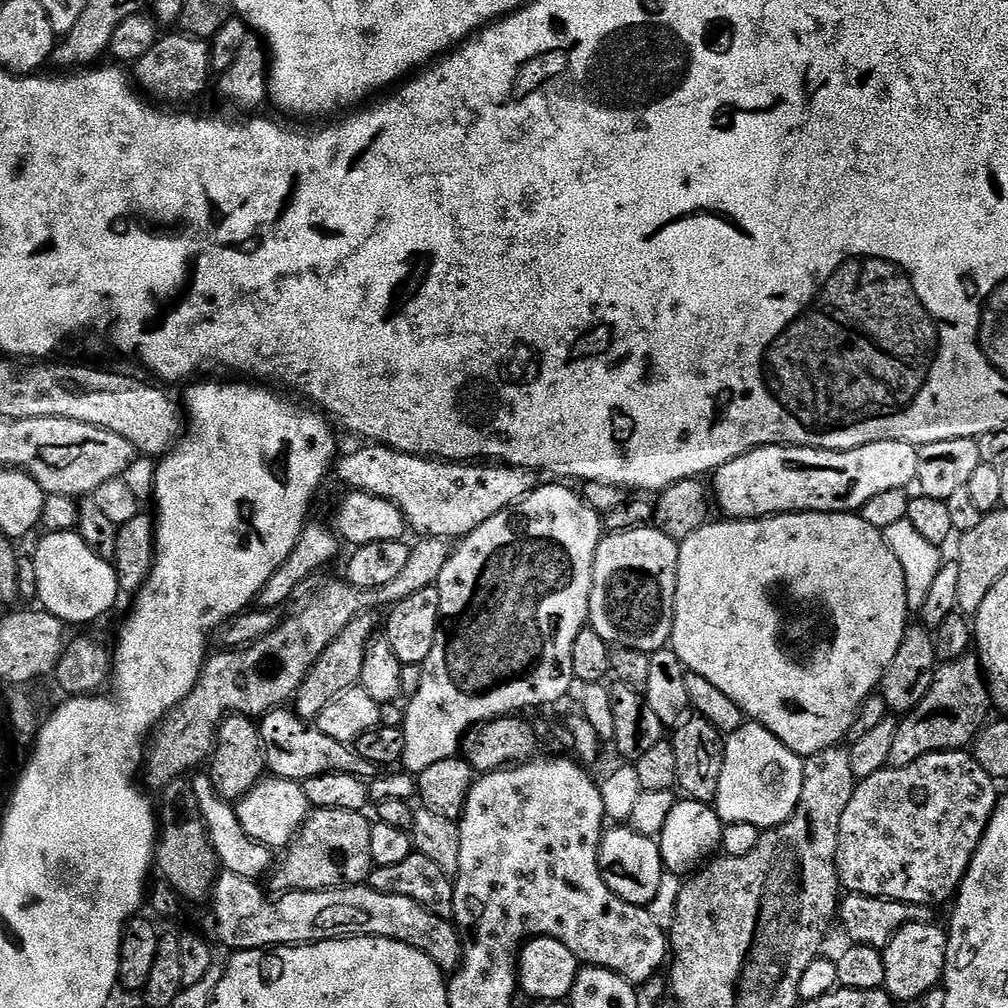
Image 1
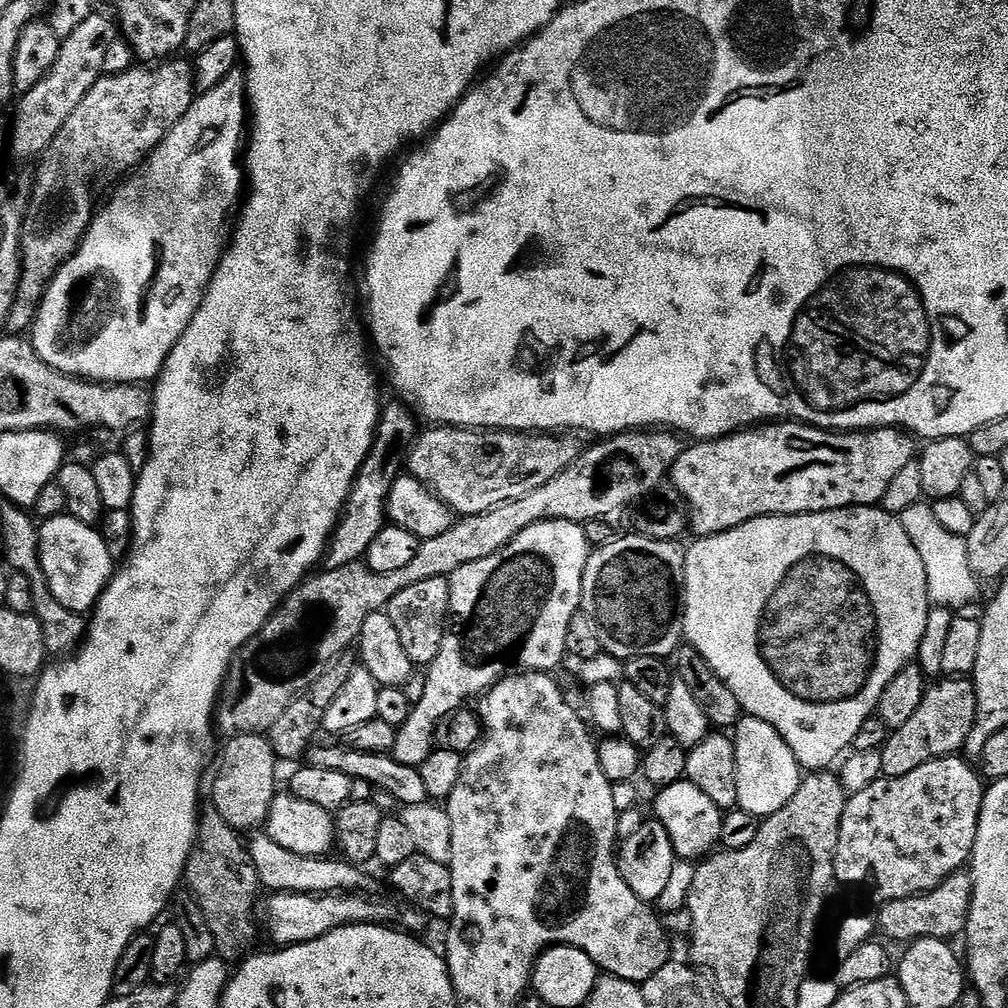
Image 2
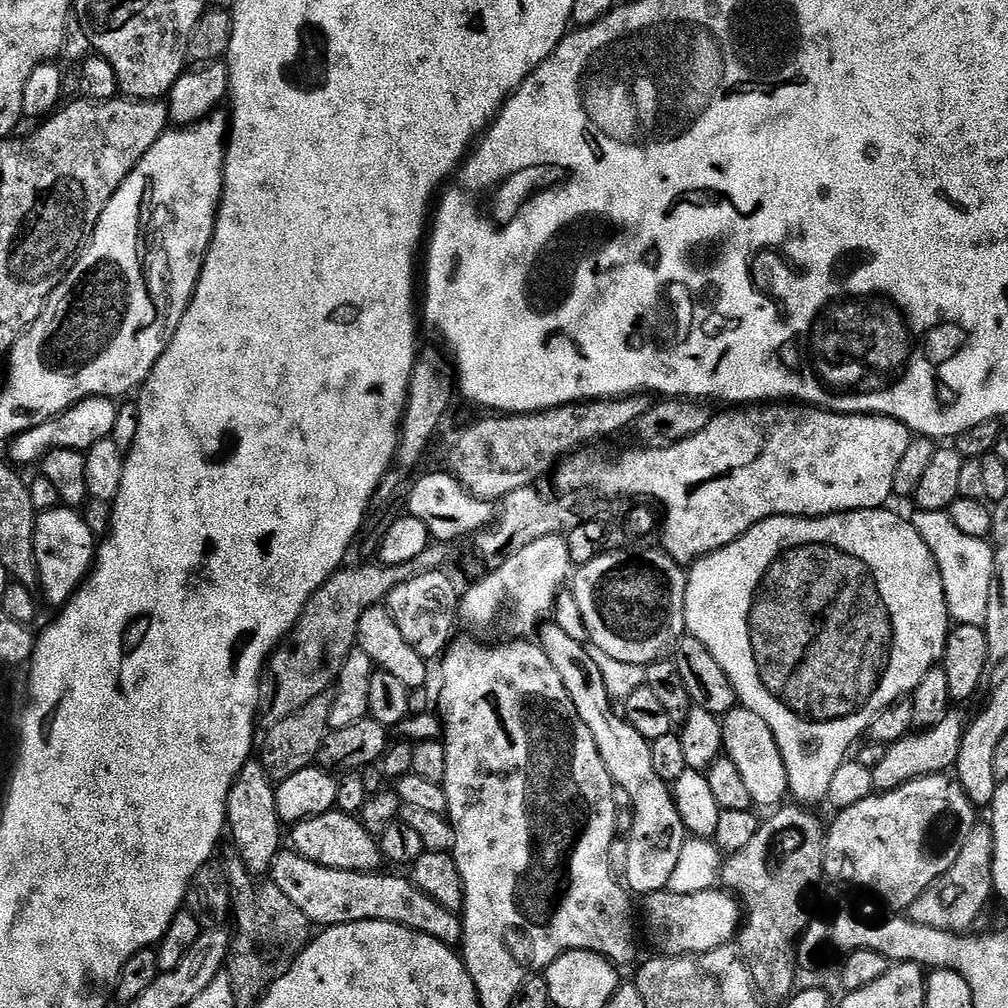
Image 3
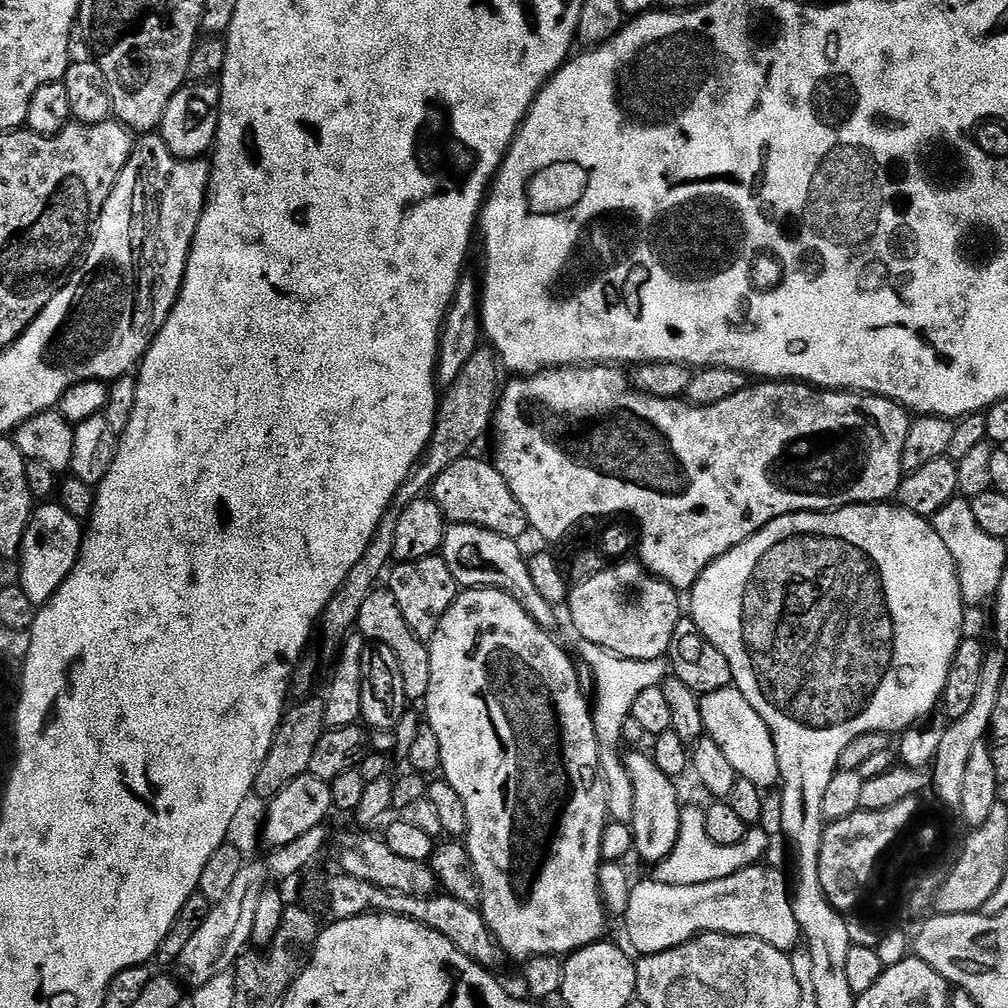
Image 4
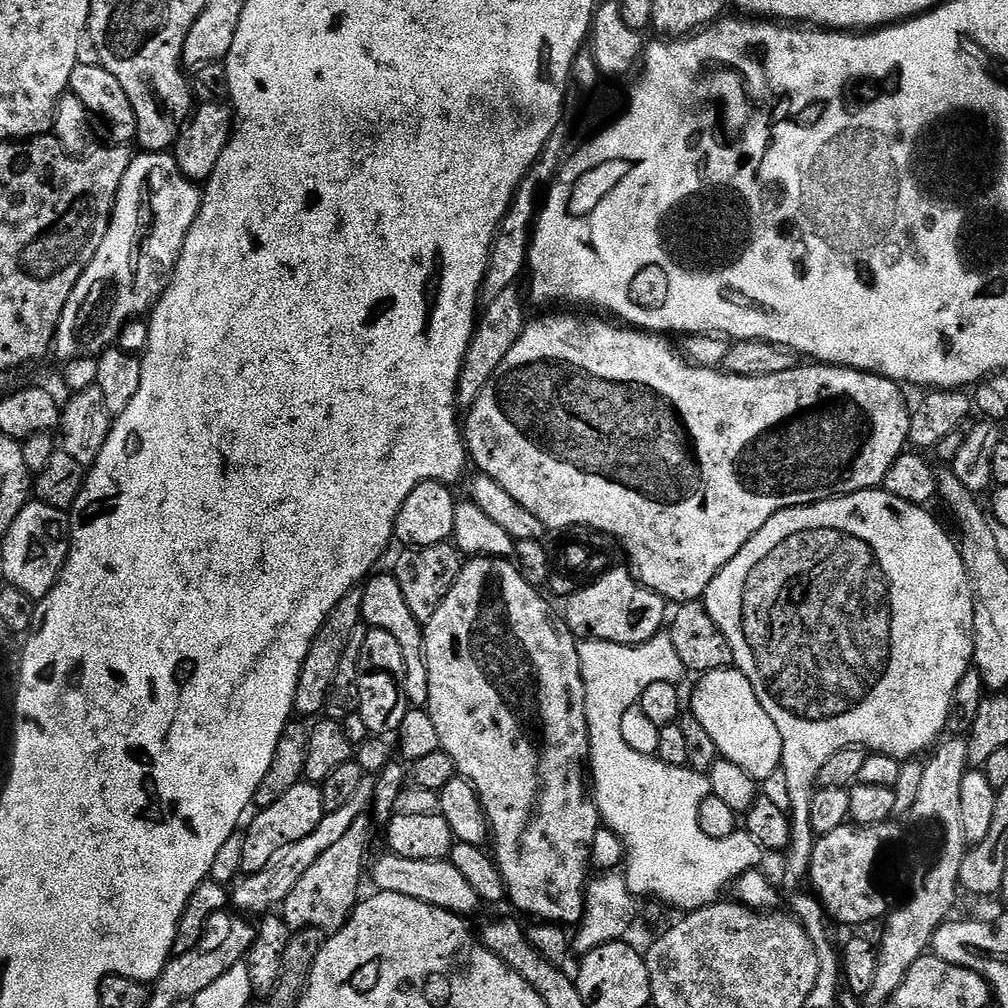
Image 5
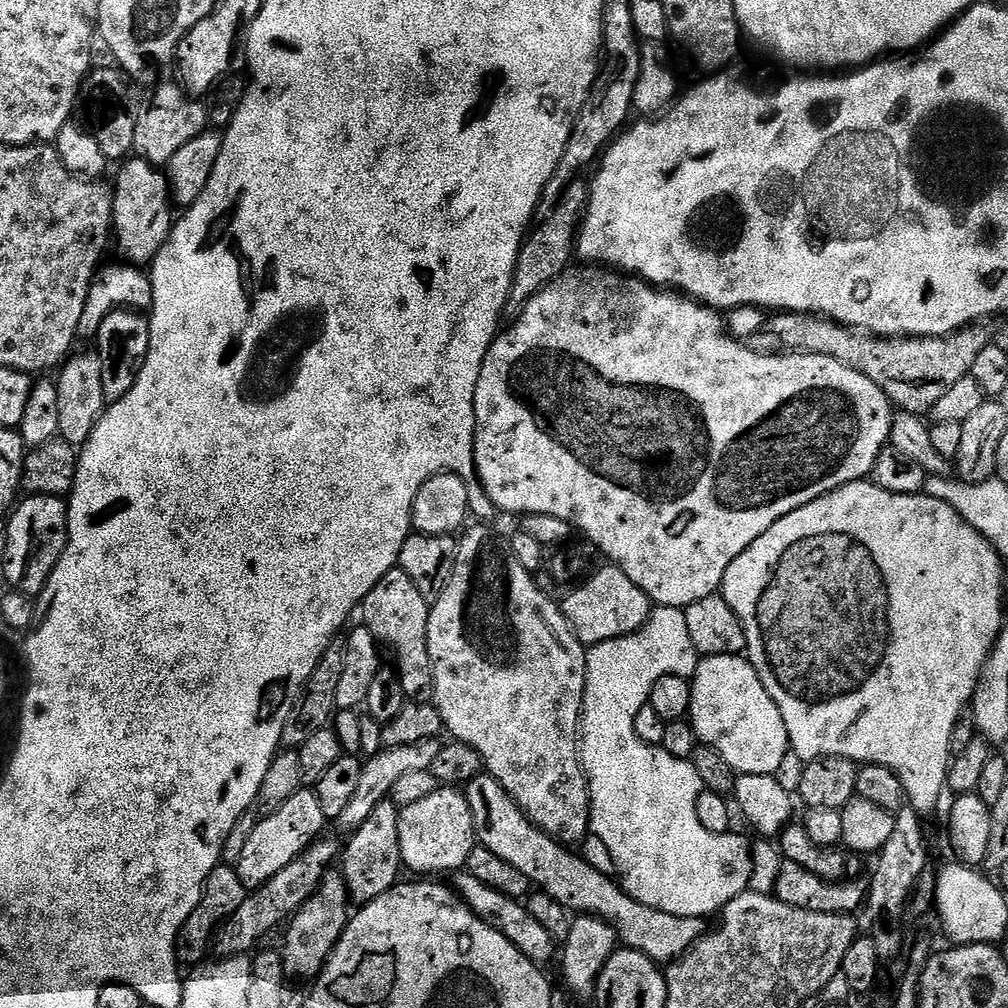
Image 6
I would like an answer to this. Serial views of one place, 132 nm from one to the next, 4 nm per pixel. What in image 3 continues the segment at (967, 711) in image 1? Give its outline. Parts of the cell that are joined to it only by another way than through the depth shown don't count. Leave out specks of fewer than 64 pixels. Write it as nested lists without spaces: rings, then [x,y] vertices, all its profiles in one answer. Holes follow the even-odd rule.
[[[950,710],[945,717],[932,728],[924,731],[913,731],[903,736],[898,742],[888,745],[882,762],[872,768],[874,789],[876,792],[889,792],[914,778],[939,776],[955,769],[958,762],[958,750],[962,750],[962,738],[966,720],[959,716],[959,711]]]

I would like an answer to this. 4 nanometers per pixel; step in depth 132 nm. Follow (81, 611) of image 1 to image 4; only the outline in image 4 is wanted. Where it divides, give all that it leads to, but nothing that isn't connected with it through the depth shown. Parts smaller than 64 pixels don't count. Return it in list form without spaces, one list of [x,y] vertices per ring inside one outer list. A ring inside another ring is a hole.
[[[44,502],[32,513],[32,520],[24,531],[22,546],[18,557],[20,577],[18,583],[25,594],[38,606],[51,600],[52,595],[66,582],[70,570],[80,553],[82,543],[82,524],[75,520],[58,502]]]

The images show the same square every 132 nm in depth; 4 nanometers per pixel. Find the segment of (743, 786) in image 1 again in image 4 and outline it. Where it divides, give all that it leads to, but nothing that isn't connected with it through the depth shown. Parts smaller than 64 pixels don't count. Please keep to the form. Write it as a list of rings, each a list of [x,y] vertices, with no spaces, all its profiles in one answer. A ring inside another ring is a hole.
[[[734,686],[703,693],[700,705],[707,739],[718,742],[730,766],[734,766],[737,777],[754,782],[754,786],[761,790],[777,787],[780,784],[778,754],[772,732],[762,714],[758,714],[758,710],[754,710],[754,706],[750,706],[750,702],[746,702],[746,698]]]

